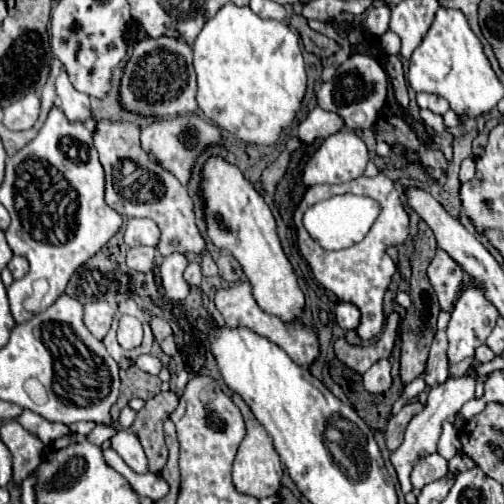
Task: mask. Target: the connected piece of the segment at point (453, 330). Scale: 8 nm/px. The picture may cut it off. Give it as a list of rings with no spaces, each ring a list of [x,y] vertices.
[[[471,285],[469,289],[463,289],[447,327],[449,365],[471,357],[475,349],[485,343],[487,335],[495,327],[497,317],[499,311],[483,297],[479,287]]]

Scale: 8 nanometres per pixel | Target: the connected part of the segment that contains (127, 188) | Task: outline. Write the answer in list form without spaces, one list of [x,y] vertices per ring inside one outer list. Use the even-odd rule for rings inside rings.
[[[99,119],[93,131],[93,141],[99,151],[99,161],[105,169],[107,191],[105,201],[123,217],[147,217],[153,219],[161,229],[161,241],[157,249],[161,255],[171,253],[193,253],[205,255],[205,275],[217,275],[217,265],[207,251],[207,243],[197,229],[193,199],[189,197],[187,187],[183,187],[177,177],[165,171],[157,161],[153,161],[139,143],[139,127],[131,121],[111,121]]]

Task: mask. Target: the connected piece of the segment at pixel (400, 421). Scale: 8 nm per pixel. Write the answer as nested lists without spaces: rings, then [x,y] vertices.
[[[411,401],[407,403],[397,415],[393,415],[387,423],[387,431],[385,431],[385,441],[387,441],[387,449],[389,451],[395,451],[399,445],[401,445],[401,439],[403,439],[403,433],[405,433],[405,427],[407,423],[423,409],[423,405],[419,401]]]

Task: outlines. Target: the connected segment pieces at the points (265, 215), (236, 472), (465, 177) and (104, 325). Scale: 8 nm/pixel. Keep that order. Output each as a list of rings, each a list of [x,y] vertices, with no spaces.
[[[209,159],[205,163],[203,175],[205,175],[205,181],[201,185],[201,191],[203,191],[203,199],[207,203],[207,207],[205,207],[205,221],[207,221],[207,235],[209,235],[209,239],[219,249],[229,251],[243,265],[243,271],[245,271],[247,279],[253,285],[253,297],[255,297],[255,301],[259,303],[259,307],[263,311],[267,311],[271,315],[277,315],[281,321],[297,321],[301,317],[301,313],[303,313],[305,297],[303,297],[303,293],[301,293],[301,289],[297,285],[297,277],[293,273],[293,267],[291,267],[289,259],[283,253],[281,241],[279,241],[277,231],[275,231],[275,219],[273,219],[267,203],[253,189],[253,185],[243,177],[243,173],[235,165],[229,165],[223,159]]]
[[[233,395],[233,403],[241,409],[245,425],[247,425],[247,435],[239,445],[235,463],[233,463],[233,483],[237,487],[237,491],[263,499],[263,497],[271,497],[281,489],[281,477],[283,477],[283,465],[281,459],[277,455],[277,451],[273,449],[273,441],[269,437],[269,433],[263,429],[263,425],[255,419],[255,415],[251,413],[251,409],[247,407],[247,403],[239,397]]]
[[[465,159],[461,163],[461,169],[459,169],[459,183],[467,183],[473,175],[475,175],[475,161],[473,159]]]
[[[97,301],[97,303],[87,303],[85,305],[85,315],[83,315],[83,323],[85,327],[97,337],[103,339],[111,327],[113,321],[113,313],[115,309],[105,303],[105,301]]]

